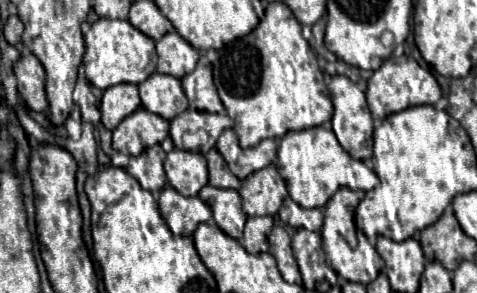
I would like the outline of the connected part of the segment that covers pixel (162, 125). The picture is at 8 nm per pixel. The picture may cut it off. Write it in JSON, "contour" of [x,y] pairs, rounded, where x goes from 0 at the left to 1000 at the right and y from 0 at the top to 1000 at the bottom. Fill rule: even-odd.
{"contour":[[[289,369],[281,389],[264,396],[239,444],[239,505],[247,519],[268,526],[264,498],[277,464],[294,464],[302,498],[335,491],[352,464],[352,410],[310,382],[302,369]]]}

